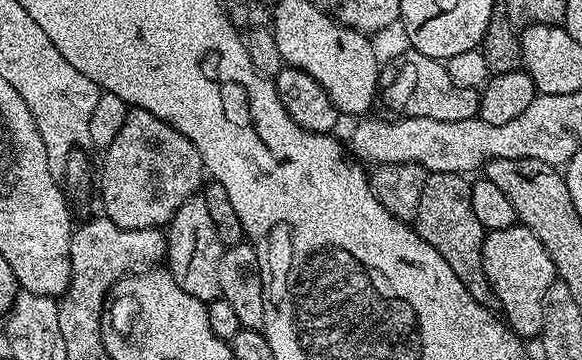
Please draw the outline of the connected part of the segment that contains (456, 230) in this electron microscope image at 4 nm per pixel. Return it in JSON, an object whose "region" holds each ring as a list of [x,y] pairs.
{"region":[[[429,174],[423,184],[423,196],[419,196],[419,212],[415,219],[417,234],[451,264],[451,272],[459,276],[463,288],[479,300],[479,304],[492,307],[495,299],[493,289],[483,272],[483,240],[486,231],[479,224],[471,209],[471,182],[460,174]]]}

